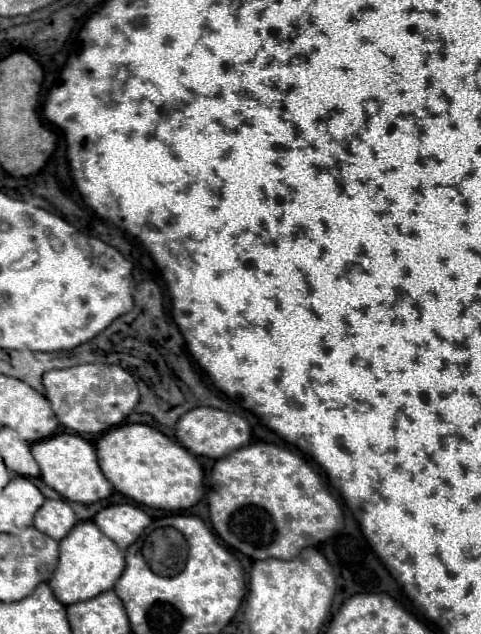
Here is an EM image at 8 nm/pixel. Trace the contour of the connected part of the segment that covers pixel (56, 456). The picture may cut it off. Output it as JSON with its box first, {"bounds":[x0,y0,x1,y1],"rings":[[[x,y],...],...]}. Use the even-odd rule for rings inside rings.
{"bounds":[30,433,112,505],"rings":[[[70,433],[52,435],[48,439],[32,443],[30,447],[32,447],[34,459],[40,465],[42,481],[48,487],[52,487],[56,493],[60,493],[64,499],[90,505],[90,503],[96,503],[100,499],[106,499],[112,493],[110,481],[106,481],[104,473],[100,471],[94,447],[86,439],[82,439],[80,435],[70,435]]]}

